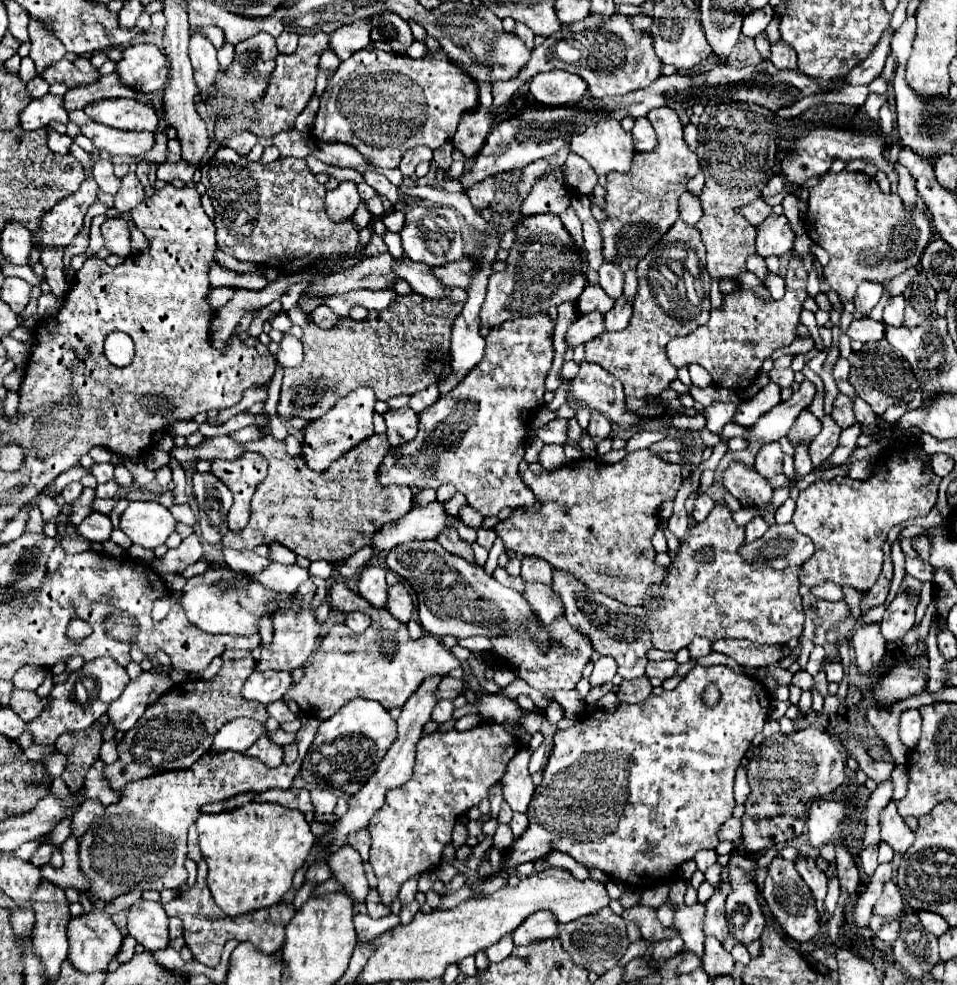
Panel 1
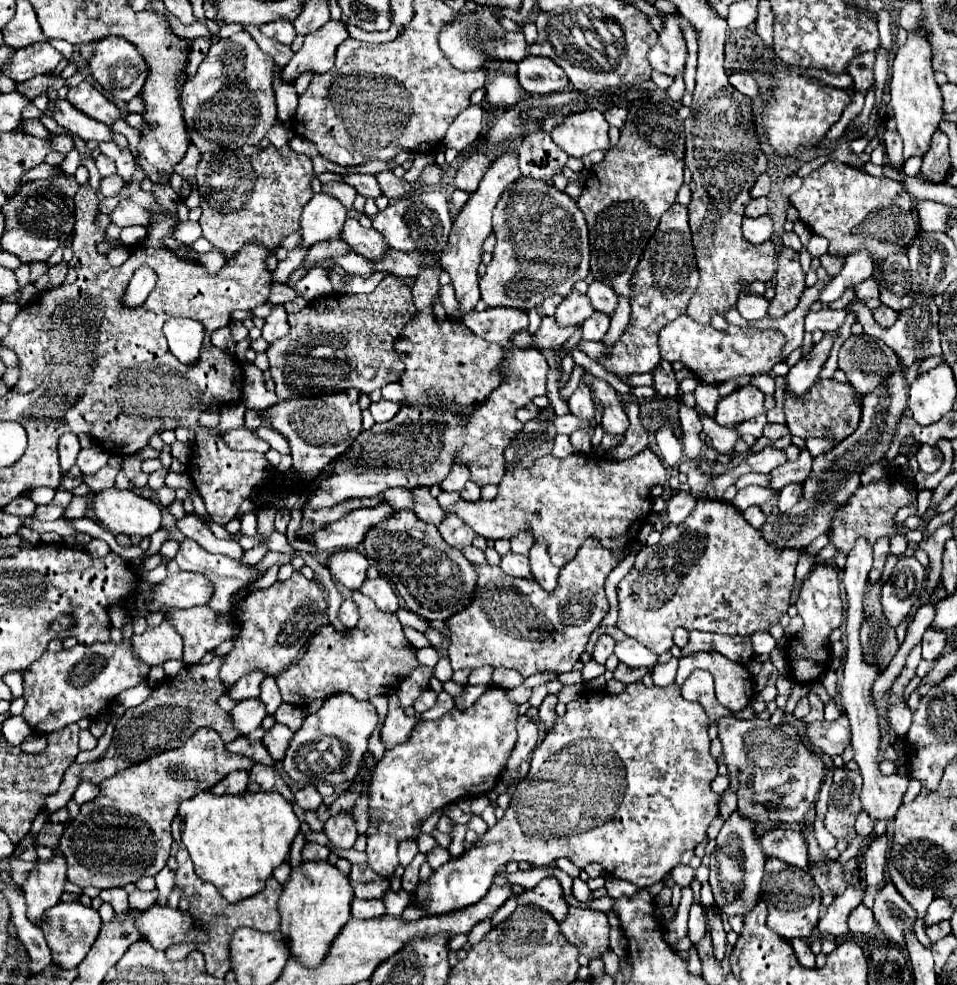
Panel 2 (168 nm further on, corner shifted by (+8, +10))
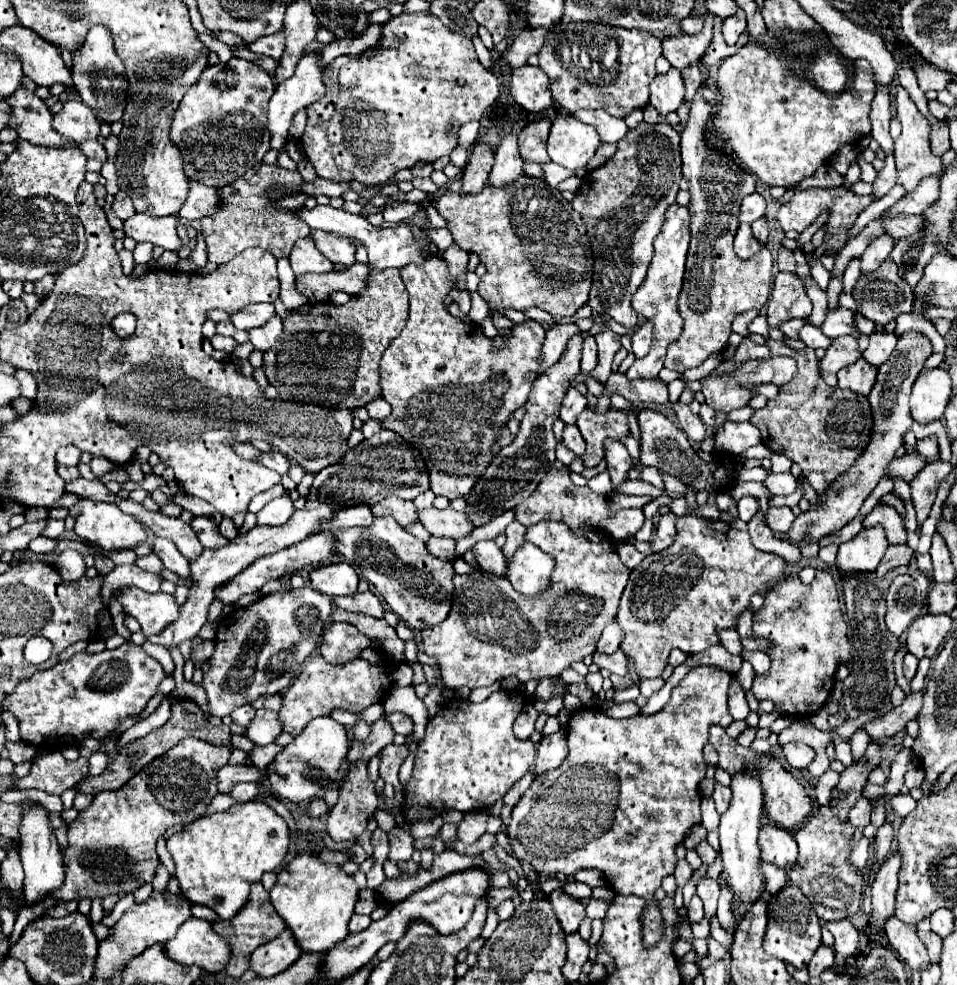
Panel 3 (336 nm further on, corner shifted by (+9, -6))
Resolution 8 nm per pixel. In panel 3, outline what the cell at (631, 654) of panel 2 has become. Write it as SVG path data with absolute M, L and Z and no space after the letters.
M622 650L610 654L610 656L604 656L604 654L594 654L594 664L598 668L604 668L612 674L618 674L618 676L626 676L630 670L628 670L628 660L624 656Z

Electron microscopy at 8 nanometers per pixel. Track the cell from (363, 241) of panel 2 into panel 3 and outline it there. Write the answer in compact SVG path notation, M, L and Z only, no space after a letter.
M312 230L310 234L316 240L316 248L326 258L330 258L334 264L352 266L356 262L356 246L352 240L348 240L344 236L332 236L324 230Z

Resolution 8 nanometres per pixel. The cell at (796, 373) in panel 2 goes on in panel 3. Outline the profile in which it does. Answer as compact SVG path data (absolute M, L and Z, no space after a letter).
M840 336L832 340L832 344L826 350L826 356L818 362L820 372L838 372L840 368L852 364L862 354L858 352L858 342L852 336Z

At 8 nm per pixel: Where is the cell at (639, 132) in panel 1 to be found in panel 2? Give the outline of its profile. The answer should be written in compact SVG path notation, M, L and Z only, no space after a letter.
M607 106L607 110L603 112L603 116L605 116L605 120L607 120L611 126L623 128L625 118L627 118L627 108L623 108L623 106Z

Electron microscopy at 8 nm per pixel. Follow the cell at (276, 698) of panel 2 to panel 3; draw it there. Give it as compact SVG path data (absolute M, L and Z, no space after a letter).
M272 694L272 696L260 696L258 700L252 702L252 706L256 710L260 708L266 708L266 710L272 710L272 712L278 712L280 706L282 706L282 696L280 694Z

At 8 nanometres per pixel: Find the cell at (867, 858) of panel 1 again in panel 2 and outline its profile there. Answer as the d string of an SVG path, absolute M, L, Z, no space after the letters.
M865 810L855 820L855 832L859 836L863 836L865 840L869 840L873 836L873 818L869 818L869 814Z

